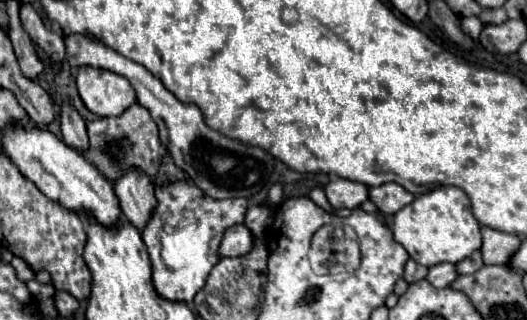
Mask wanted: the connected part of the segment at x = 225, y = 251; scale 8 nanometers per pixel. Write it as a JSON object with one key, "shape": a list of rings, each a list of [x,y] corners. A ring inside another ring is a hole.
{"shape":[[[235,225],[225,231],[219,251],[223,257],[239,257],[249,253],[251,247],[253,247],[251,231],[245,225]]]}

